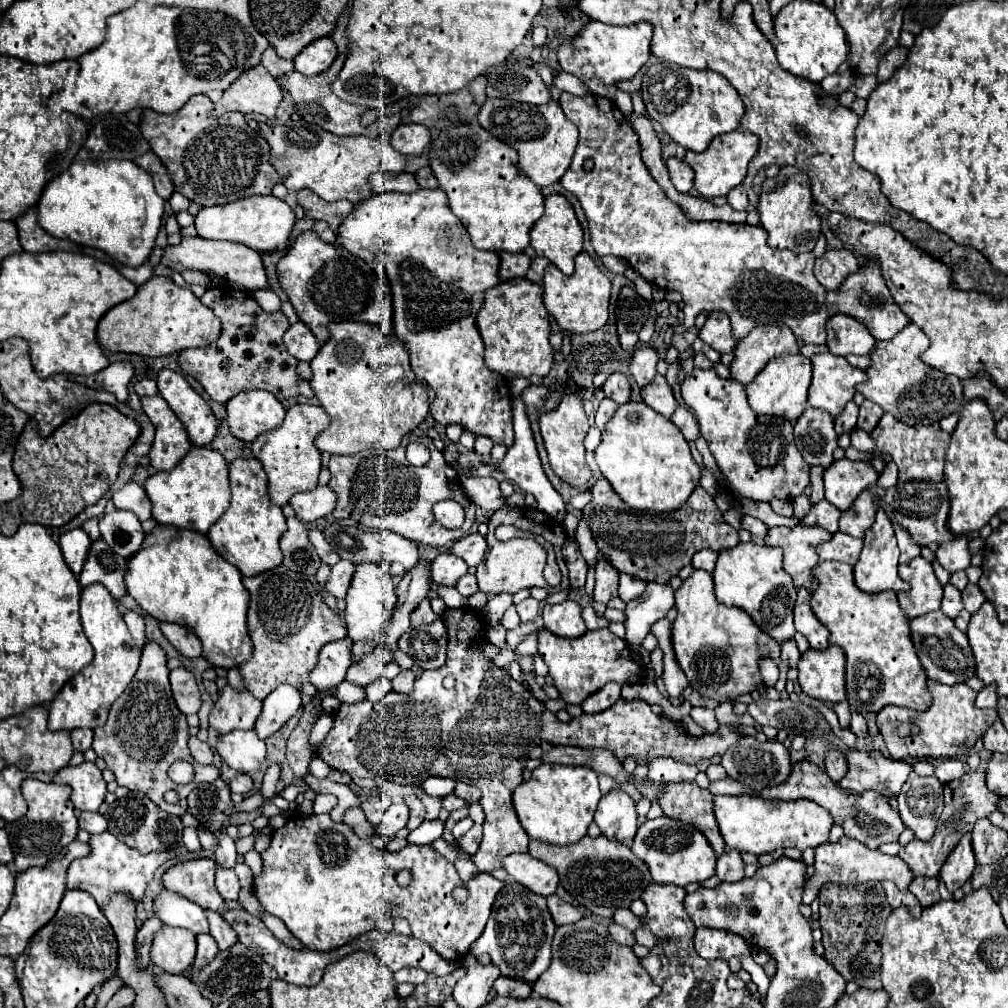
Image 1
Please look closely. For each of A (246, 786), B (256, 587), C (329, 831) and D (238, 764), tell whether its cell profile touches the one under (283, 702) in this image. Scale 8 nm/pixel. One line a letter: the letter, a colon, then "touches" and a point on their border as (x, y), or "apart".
A: apart
B: touches (278, 686)
C: apart
D: touches (258, 735)

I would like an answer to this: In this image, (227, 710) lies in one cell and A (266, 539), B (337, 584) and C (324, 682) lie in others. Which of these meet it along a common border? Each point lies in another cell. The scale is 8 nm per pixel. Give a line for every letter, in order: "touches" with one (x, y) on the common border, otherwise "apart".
A: apart
B: apart
C: apart

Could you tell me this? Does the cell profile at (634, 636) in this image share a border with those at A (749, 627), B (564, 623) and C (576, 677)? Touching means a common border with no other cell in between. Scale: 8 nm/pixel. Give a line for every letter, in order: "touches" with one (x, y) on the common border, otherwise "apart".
A: touches (674, 598)
B: apart
C: touches (628, 644)

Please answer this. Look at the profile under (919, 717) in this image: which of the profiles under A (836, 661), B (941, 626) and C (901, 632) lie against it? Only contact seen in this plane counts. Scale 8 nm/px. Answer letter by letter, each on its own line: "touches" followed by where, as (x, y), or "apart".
A: apart
B: touches (944, 683)
C: touches (912, 708)

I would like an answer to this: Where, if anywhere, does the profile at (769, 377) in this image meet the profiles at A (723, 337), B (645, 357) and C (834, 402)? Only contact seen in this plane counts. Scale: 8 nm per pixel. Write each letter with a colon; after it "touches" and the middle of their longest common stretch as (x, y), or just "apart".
A: apart
B: apart
C: touches (810, 381)

